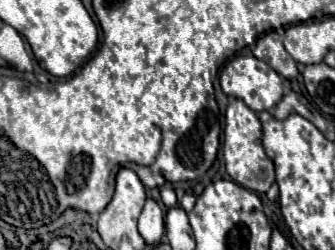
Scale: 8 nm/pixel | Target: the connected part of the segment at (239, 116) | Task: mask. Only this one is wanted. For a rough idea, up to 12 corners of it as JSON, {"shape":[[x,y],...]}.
{"shape":[[240,99],[226,109],[222,153],[228,175],[266,193],[274,163],[260,119]]}

